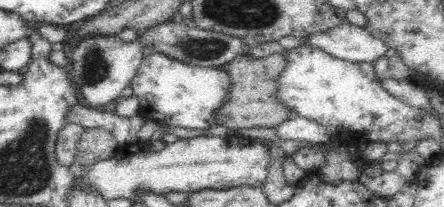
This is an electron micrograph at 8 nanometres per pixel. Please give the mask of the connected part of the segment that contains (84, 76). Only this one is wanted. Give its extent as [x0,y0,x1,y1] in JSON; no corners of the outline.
[69,35,144,109]

